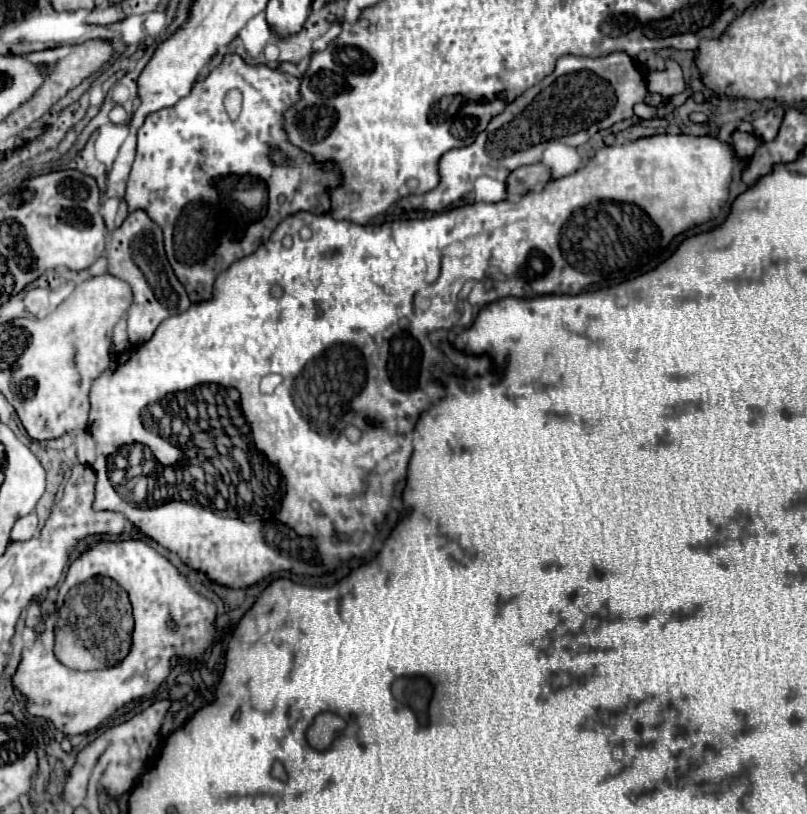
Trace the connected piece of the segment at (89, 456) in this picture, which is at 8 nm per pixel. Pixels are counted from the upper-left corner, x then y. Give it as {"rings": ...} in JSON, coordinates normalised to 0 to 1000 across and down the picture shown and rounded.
{"rings":[[[98,531],[95,538],[95,563],[103,570],[115,570],[118,568],[118,543],[108,531]]]}

